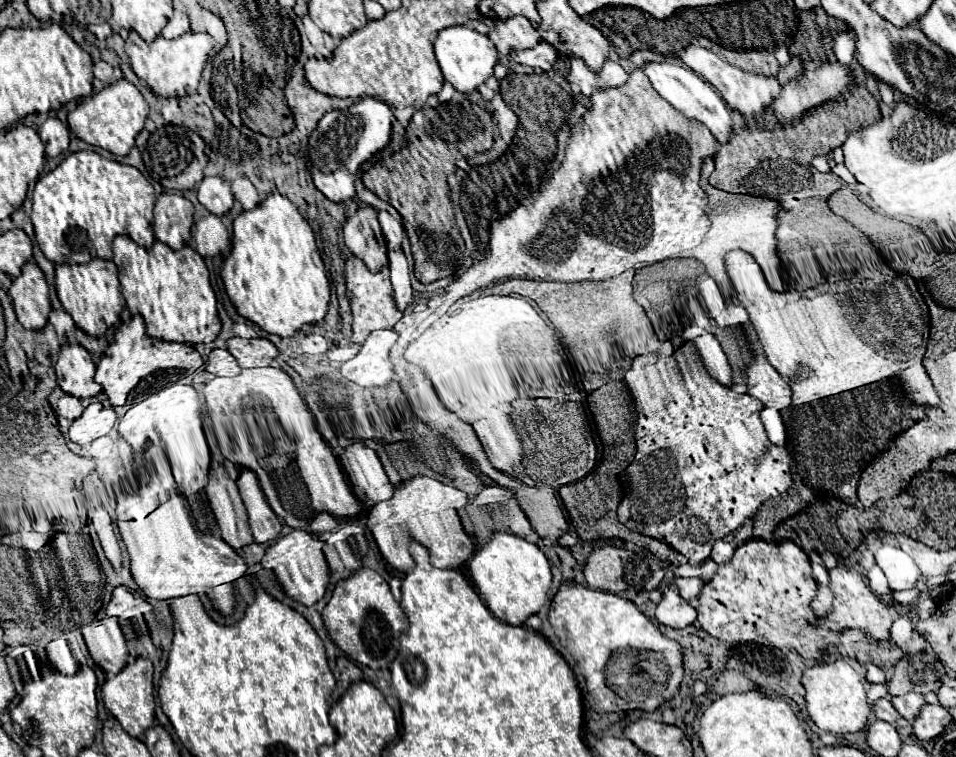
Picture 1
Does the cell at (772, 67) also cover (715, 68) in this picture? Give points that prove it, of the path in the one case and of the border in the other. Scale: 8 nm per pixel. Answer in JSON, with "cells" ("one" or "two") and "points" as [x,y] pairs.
{"cells":"two","points":[[694,42],[698,46],[713,51],[723,61],[739,67],[743,71],[765,75],[766,77],[776,77]]}

